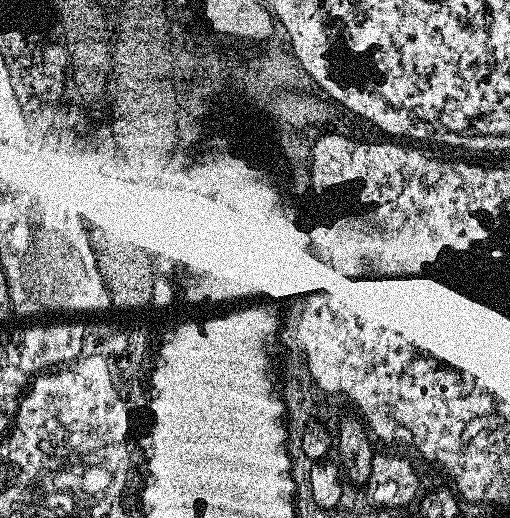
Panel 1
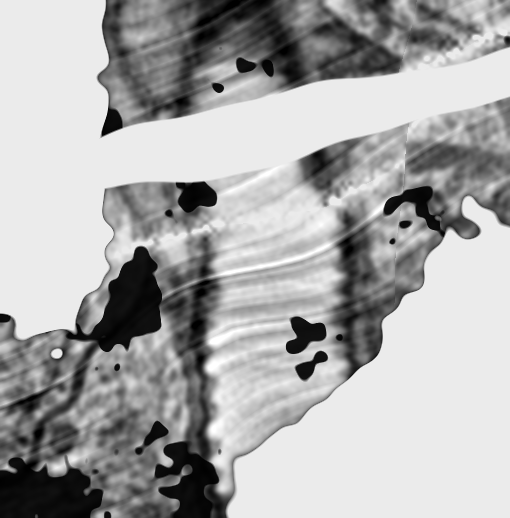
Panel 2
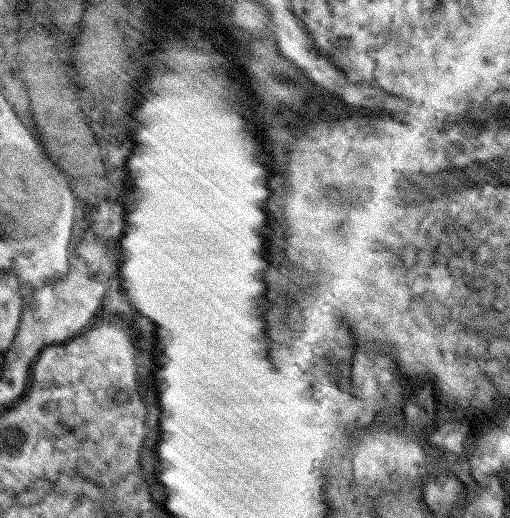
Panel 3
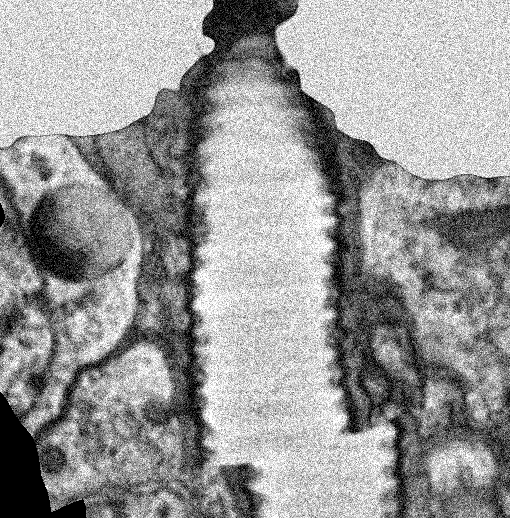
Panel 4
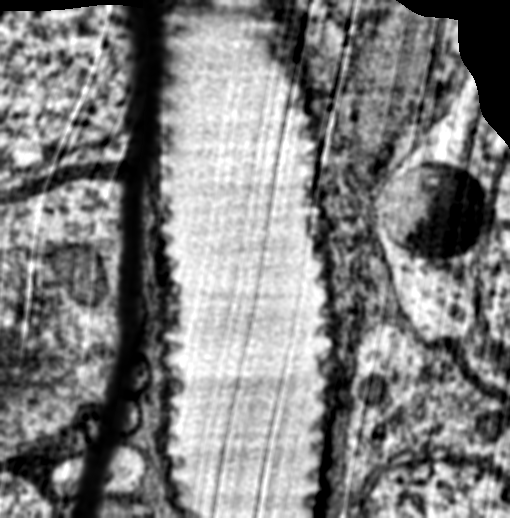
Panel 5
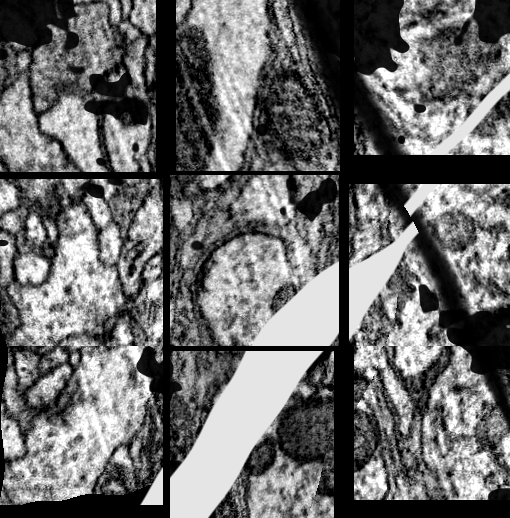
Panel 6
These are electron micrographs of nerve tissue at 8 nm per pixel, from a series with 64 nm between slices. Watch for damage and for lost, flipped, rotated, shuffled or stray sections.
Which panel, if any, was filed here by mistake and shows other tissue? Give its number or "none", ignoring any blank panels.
6

